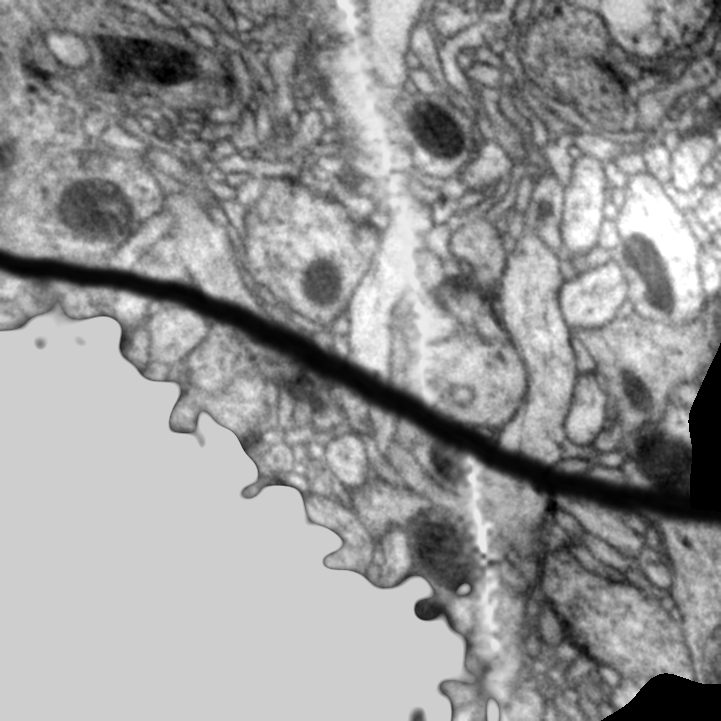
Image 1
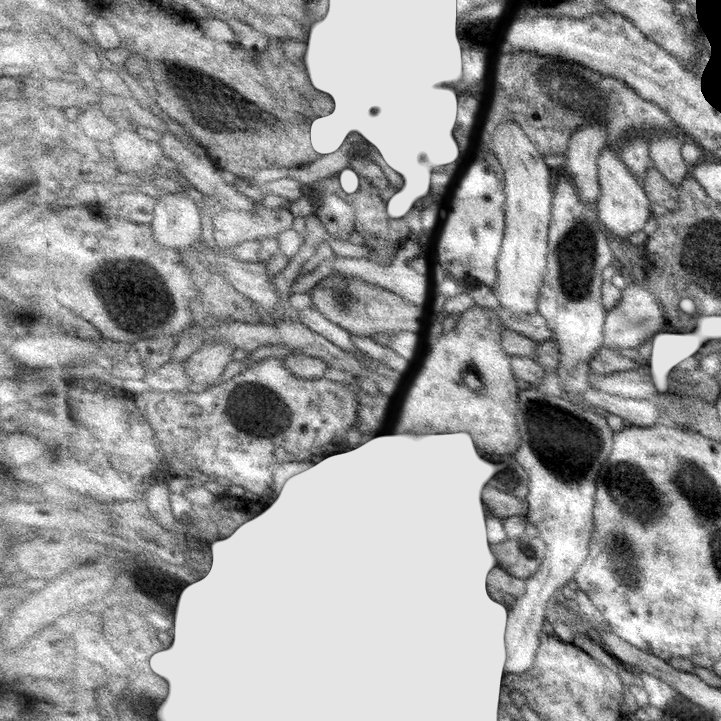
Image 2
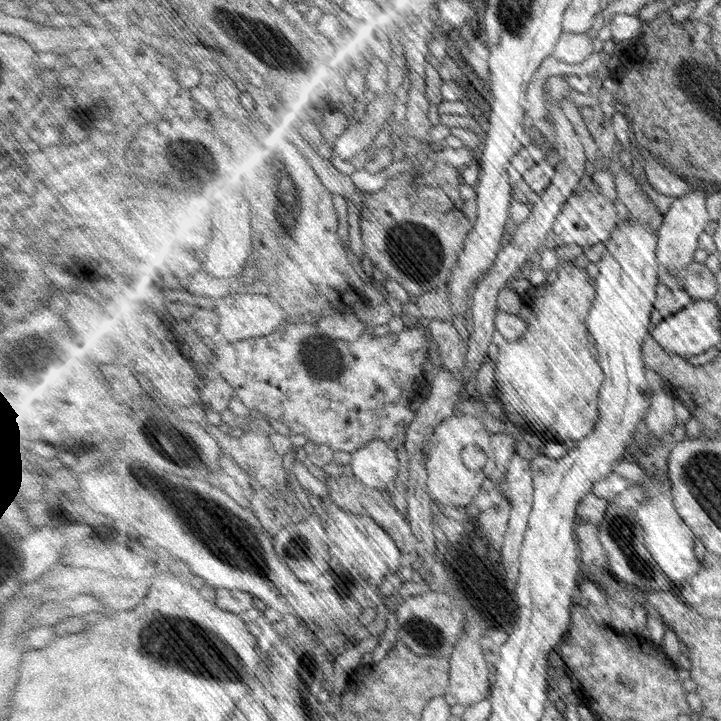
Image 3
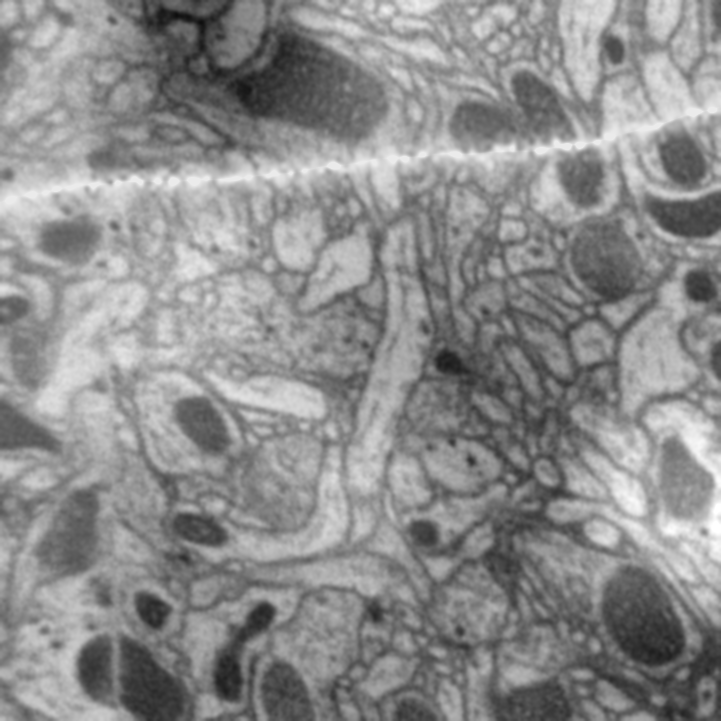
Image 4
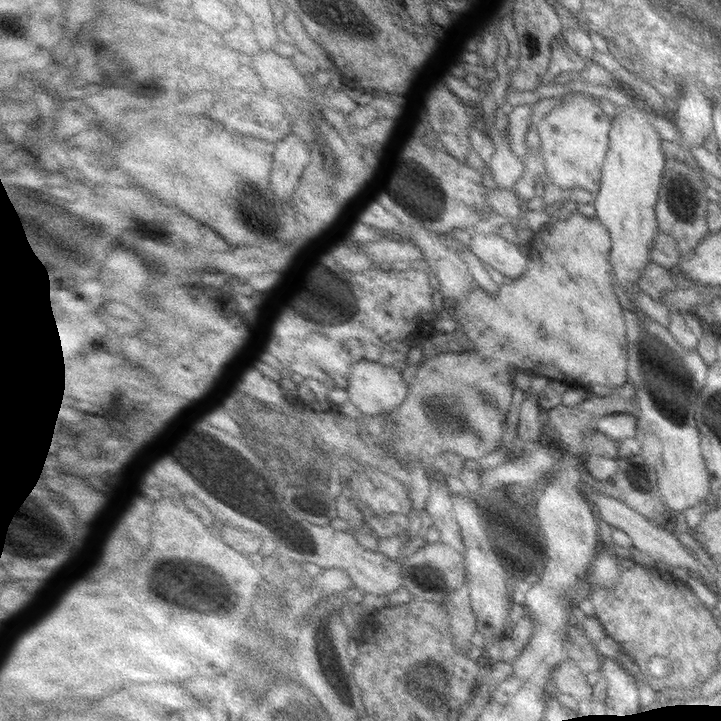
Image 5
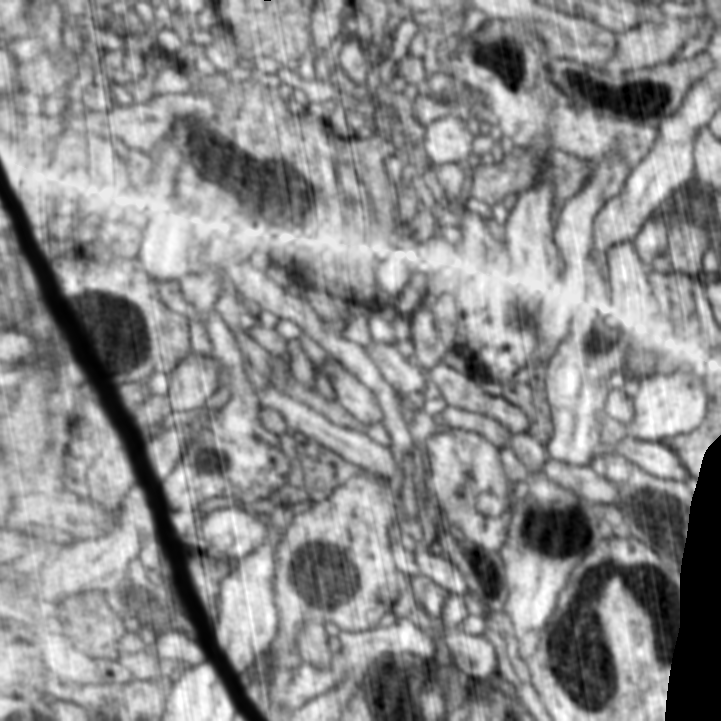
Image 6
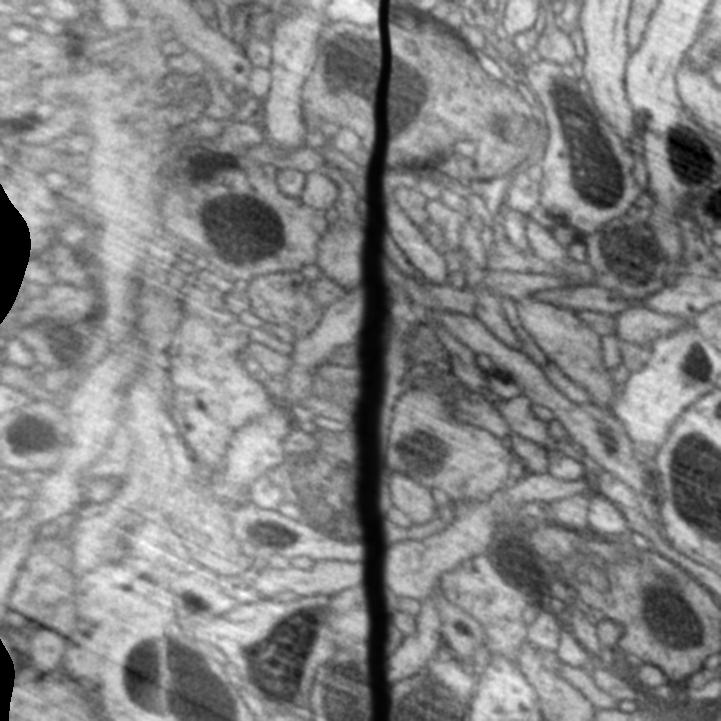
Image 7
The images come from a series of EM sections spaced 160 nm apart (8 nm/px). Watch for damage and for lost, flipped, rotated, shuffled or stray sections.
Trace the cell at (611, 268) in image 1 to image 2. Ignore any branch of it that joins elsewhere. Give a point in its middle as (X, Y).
(642, 314)

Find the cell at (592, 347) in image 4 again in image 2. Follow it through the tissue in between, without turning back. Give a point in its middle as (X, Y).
(644, 384)

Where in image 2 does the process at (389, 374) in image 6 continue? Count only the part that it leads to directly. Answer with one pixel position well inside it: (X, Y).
(401, 277)

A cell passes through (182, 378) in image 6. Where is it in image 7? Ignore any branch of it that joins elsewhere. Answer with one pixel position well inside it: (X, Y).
(350, 256)

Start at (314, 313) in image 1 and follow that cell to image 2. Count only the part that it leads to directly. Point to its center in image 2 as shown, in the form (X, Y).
(362, 308)

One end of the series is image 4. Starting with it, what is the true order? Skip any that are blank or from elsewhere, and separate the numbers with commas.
4, 7, 6, 2, 5, 3, 1

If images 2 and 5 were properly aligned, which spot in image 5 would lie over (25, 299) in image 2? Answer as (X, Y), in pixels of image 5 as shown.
(148, 203)

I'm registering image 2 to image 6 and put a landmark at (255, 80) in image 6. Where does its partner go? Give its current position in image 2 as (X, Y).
(264, 33)

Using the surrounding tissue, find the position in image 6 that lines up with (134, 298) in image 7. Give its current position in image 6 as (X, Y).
(51, 357)

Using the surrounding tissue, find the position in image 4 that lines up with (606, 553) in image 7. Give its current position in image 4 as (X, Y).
(585, 560)

